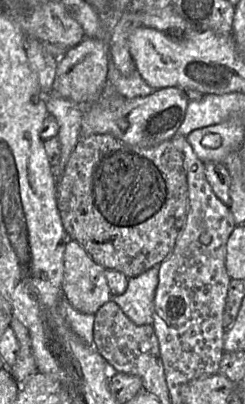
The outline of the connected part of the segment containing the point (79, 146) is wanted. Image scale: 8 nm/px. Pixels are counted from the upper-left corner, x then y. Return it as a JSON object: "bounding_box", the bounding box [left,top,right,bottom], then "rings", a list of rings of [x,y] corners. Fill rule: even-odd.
{"bounding_box":[56,134,189,278],"rings":[[[108,134],[81,137],[71,153],[61,176],[56,181],[56,201],[63,228],[69,238],[78,242],[92,260],[105,270],[115,270],[127,278],[139,276],[159,266],[171,253],[186,221],[189,210],[188,186],[182,153],[171,141],[164,141],[152,147],[127,145]]]}

